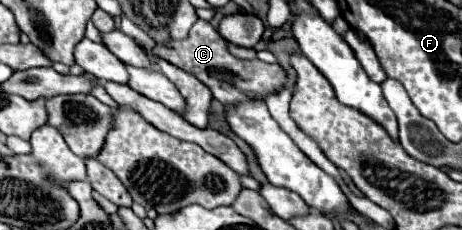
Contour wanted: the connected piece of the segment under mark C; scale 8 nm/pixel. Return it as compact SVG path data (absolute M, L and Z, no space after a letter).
M203 19L195 21L195 25L189 31L189 37L183 41L155 43L149 57L161 57L173 63L175 67L181 67L183 71L195 75L201 83L209 87L213 97L221 103L239 103L243 99L263 99L265 93L277 93L287 83L287 75L277 63L269 65L259 59L243 61L233 57L227 51L227 41L211 27L211 23Z

